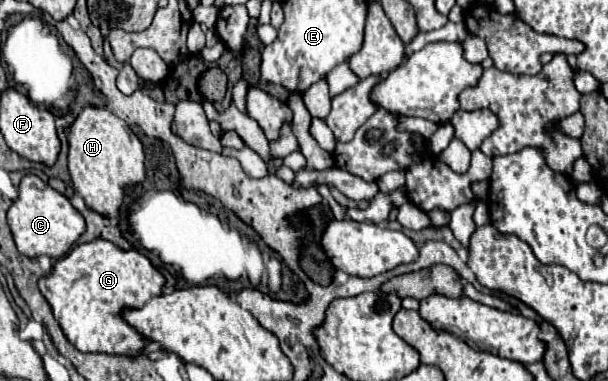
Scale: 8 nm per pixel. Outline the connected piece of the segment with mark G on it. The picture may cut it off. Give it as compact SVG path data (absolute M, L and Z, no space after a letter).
M94 240L88 244L76 246L68 256L56 260L52 272L44 276L38 286L44 298L50 302L54 310L54 318L60 322L66 338L80 350L92 354L114 354L114 356L140 356L146 348L148 340L136 332L124 318L122 312L126 308L142 308L150 298L160 296L166 278L152 266L152 262L138 250L122 250L108 240Z

